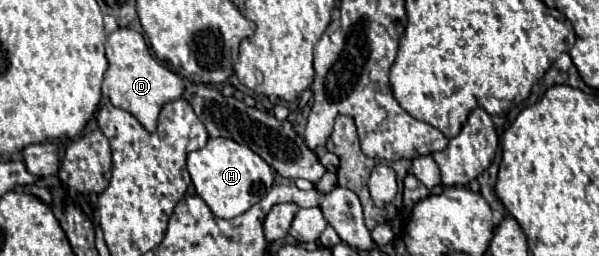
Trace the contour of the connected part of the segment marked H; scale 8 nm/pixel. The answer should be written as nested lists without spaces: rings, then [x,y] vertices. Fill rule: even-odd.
[[[209,138],[205,148],[187,156],[187,168],[197,194],[217,218],[229,220],[243,214],[273,188],[273,172],[269,164],[249,146],[241,146],[229,138]]]

